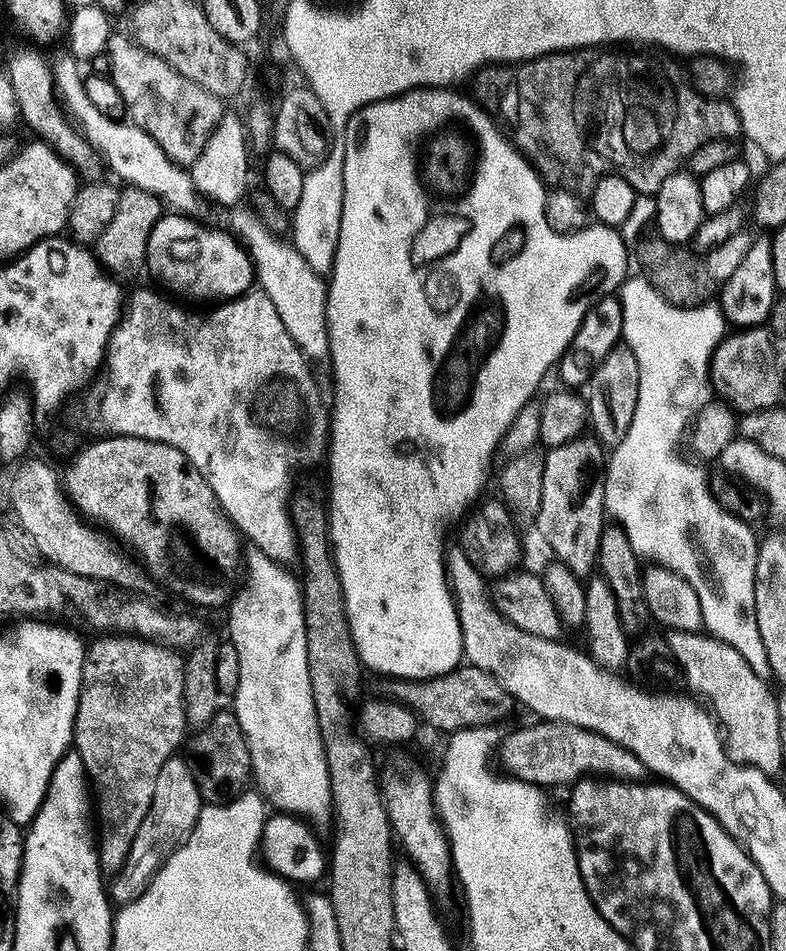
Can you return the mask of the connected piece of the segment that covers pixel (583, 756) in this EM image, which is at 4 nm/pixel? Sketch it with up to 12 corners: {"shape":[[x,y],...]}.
{"shape":[[561,720],[502,740],[507,775],[549,790],[643,781],[618,742]]}

